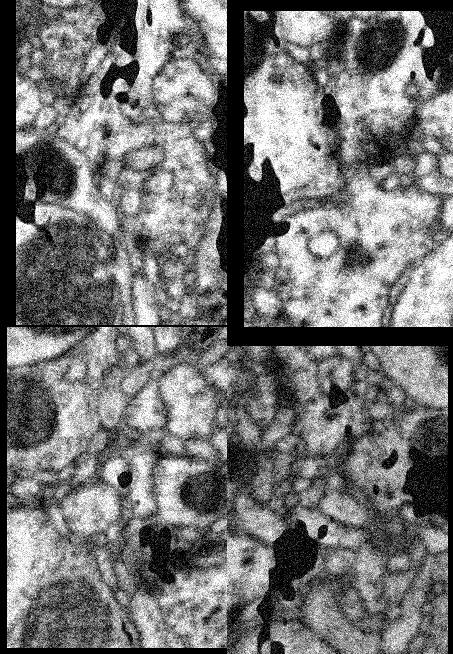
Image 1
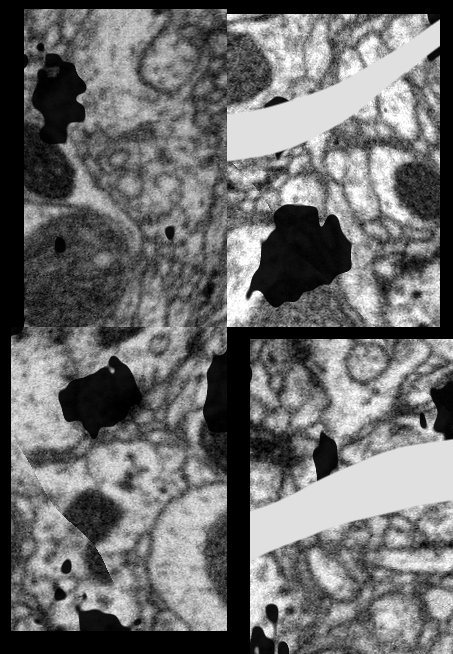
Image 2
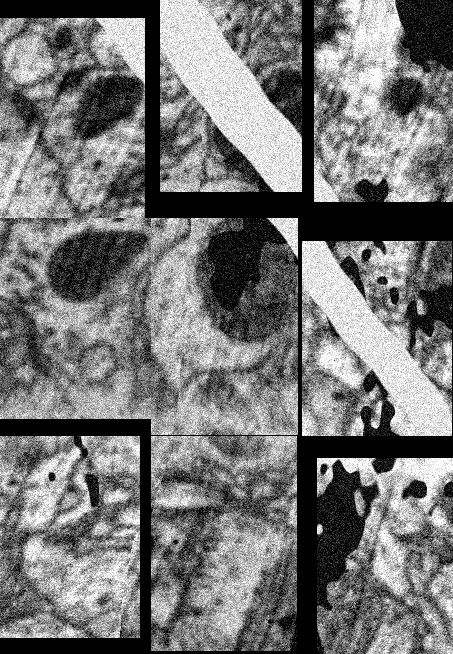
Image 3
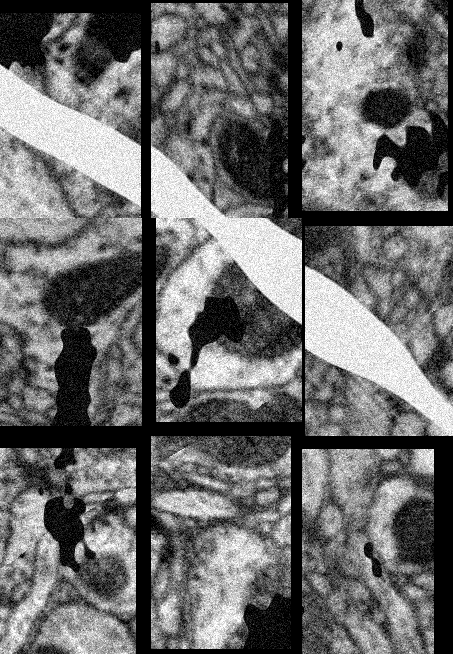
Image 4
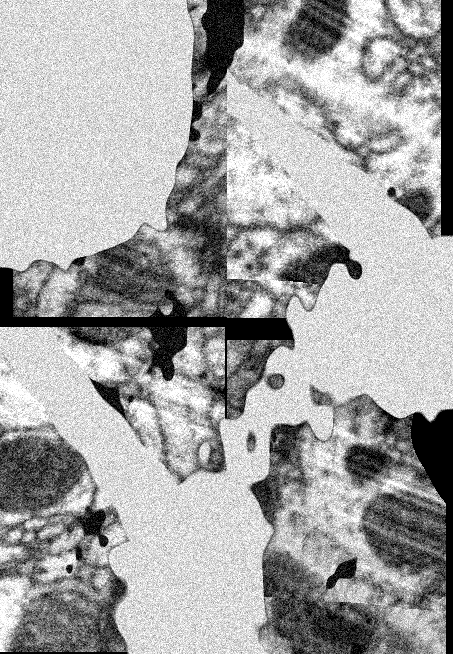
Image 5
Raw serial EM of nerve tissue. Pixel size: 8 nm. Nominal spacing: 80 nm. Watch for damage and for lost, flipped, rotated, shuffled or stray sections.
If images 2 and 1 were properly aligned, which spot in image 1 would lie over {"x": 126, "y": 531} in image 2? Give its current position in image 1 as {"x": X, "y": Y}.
{"x": 386, "y": 282}

